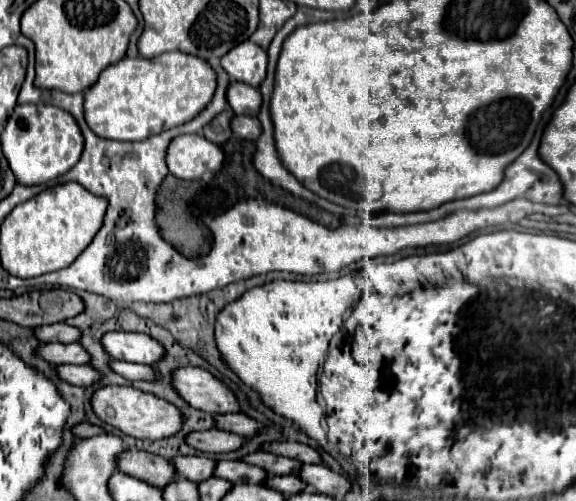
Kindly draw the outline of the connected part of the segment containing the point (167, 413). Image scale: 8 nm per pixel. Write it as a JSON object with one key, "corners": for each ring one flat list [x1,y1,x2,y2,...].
{"corners":[[106,385,92,393,92,409,96,417,116,429,120,429,124,435,136,437,136,439,164,439,180,431,184,417,182,413,170,405,164,399,154,397,152,393,138,391,134,387,120,387,120,385]]}

